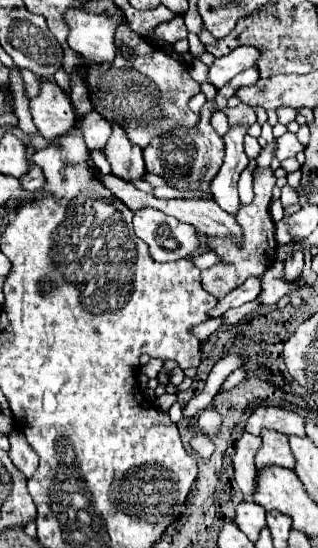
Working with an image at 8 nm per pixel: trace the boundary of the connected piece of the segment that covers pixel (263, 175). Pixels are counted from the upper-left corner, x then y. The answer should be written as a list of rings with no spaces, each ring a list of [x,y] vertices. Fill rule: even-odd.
[[[256,168],[252,172],[254,176],[254,200],[250,204],[240,204],[236,212],[236,222],[242,228],[242,244],[236,244],[231,251],[231,238],[206,238],[208,248],[216,252],[219,263],[202,272],[202,286],[206,292],[210,292],[216,298],[226,296],[228,292],[242,286],[251,276],[262,276],[276,260],[276,236],[274,236],[274,222],[270,218],[270,200],[272,200],[272,188],[276,184],[276,178],[270,168]]]

